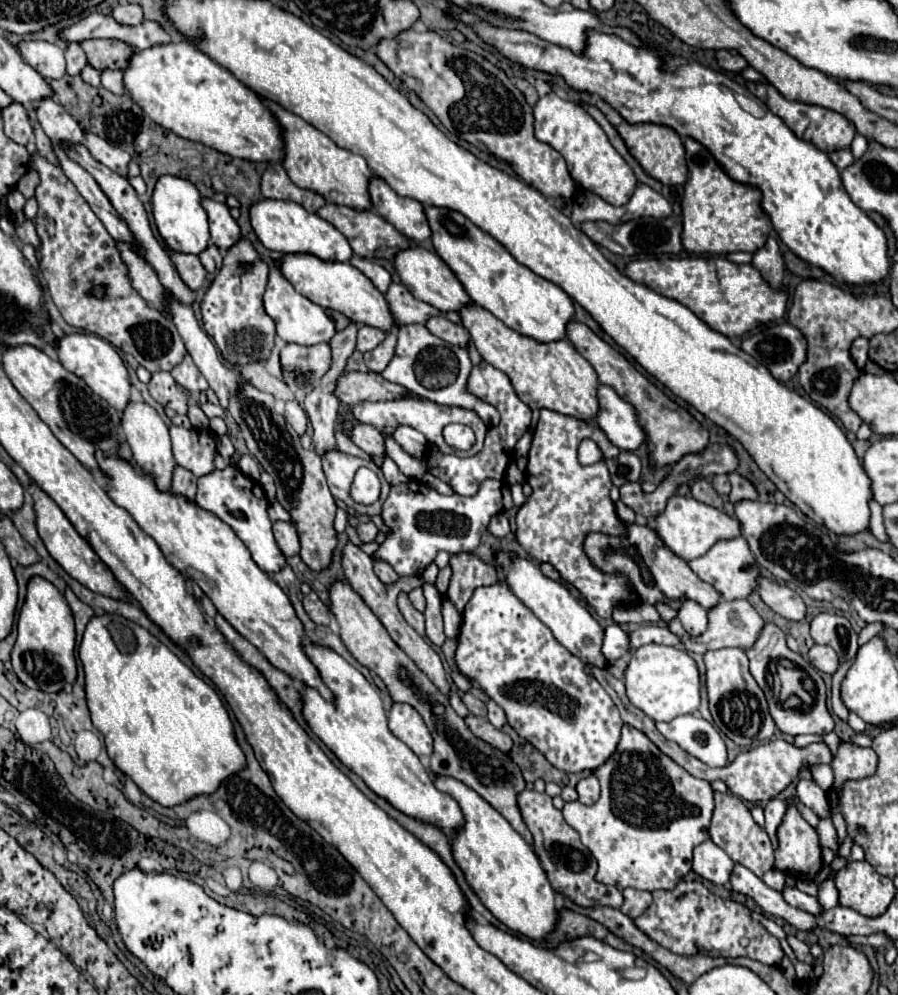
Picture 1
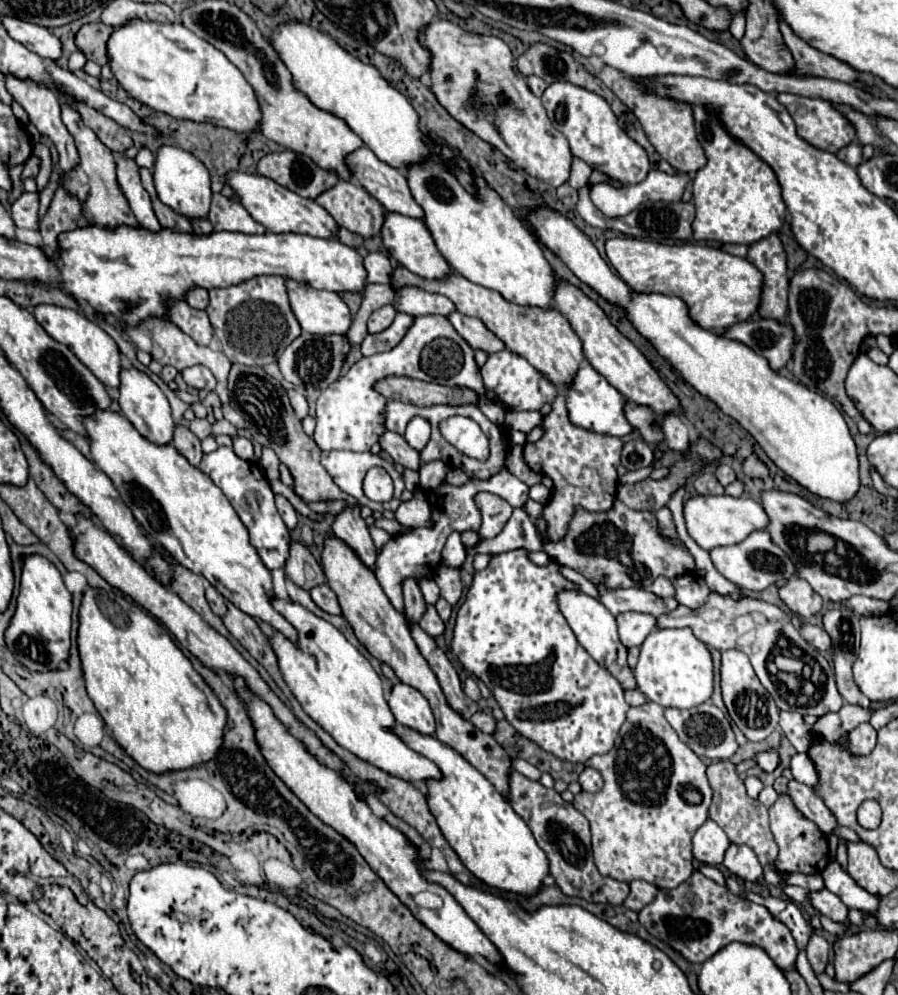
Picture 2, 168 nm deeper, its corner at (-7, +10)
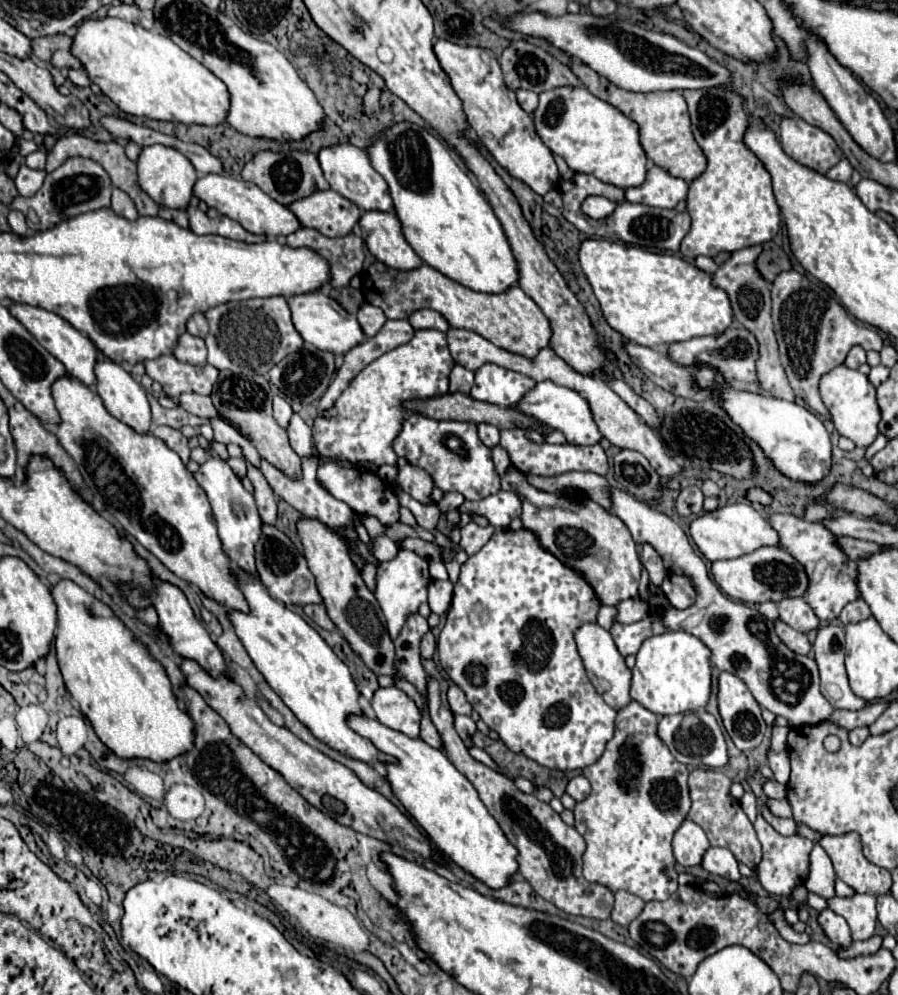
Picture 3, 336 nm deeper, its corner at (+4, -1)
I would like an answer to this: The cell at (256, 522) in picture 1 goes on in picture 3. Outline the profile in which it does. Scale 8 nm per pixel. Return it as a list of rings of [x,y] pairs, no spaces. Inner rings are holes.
[[[219,456],[209,458],[205,464],[199,466],[199,470],[193,474],[197,484],[205,490],[211,508],[213,508],[213,516],[217,522],[217,530],[219,530],[219,538],[223,542],[223,550],[225,554],[231,558],[231,562],[245,570],[247,574],[257,576],[257,568],[255,568],[255,544],[261,538],[261,516],[257,512],[255,506],[255,498],[253,494],[249,494],[241,480],[235,476],[235,472],[227,466],[227,462],[223,462]]]

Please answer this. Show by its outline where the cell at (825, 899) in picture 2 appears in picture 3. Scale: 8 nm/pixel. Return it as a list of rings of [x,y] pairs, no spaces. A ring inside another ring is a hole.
[[[825,908],[819,912],[819,918],[817,918],[819,926],[823,928],[823,932],[827,934],[827,938],[839,946],[849,946],[853,940],[851,940],[851,932],[849,932],[849,926],[845,922],[845,918],[841,918],[839,914],[835,914],[833,910]]]

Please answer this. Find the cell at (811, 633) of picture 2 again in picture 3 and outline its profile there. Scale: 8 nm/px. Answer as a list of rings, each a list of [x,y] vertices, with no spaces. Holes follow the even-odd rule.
[[[781,620],[775,622],[775,630],[777,630],[777,636],[783,640],[783,644],[785,644],[789,650],[793,650],[793,652],[797,652],[797,654],[809,654],[809,652],[811,652],[811,642],[809,642],[809,638],[807,638],[803,632],[793,630],[791,626],[787,626],[787,624],[781,622]]]

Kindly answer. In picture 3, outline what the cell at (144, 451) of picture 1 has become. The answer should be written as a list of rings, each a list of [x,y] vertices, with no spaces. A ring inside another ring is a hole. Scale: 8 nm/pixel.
[[[113,360],[97,362],[95,374],[97,394],[101,396],[109,414],[125,422],[135,432],[149,434],[151,408],[143,386],[137,384],[131,374]]]

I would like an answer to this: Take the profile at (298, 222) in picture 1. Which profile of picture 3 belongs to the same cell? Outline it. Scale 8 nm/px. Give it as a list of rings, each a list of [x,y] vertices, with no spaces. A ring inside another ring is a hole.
[[[207,174],[195,182],[193,194],[203,202],[207,202],[209,208],[215,208],[219,214],[237,220],[251,234],[265,234],[267,238],[285,238],[303,228],[297,216],[287,206],[275,202],[253,182],[235,180],[233,176],[223,176],[223,174]]]

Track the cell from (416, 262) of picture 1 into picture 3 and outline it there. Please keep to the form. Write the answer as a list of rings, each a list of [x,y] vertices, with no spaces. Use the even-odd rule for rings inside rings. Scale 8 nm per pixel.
[[[365,212],[359,220],[363,240],[369,252],[393,270],[415,270],[421,266],[421,258],[407,244],[401,222],[395,214]]]

